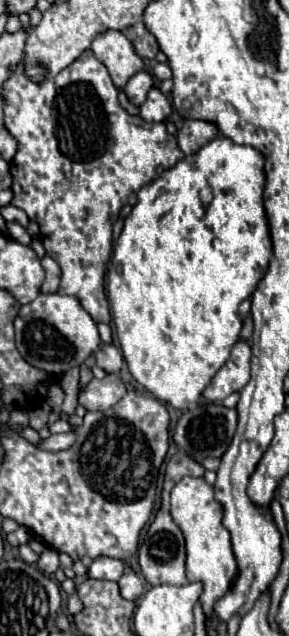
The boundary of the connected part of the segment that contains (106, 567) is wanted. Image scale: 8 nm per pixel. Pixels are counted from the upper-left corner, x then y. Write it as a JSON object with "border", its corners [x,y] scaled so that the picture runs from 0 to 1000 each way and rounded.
{"border":[[[343,876],[322,882],[308,892],[308,907],[315,910],[370,910],[370,914],[405,914],[426,904],[426,882],[384,879],[384,876]]]}

